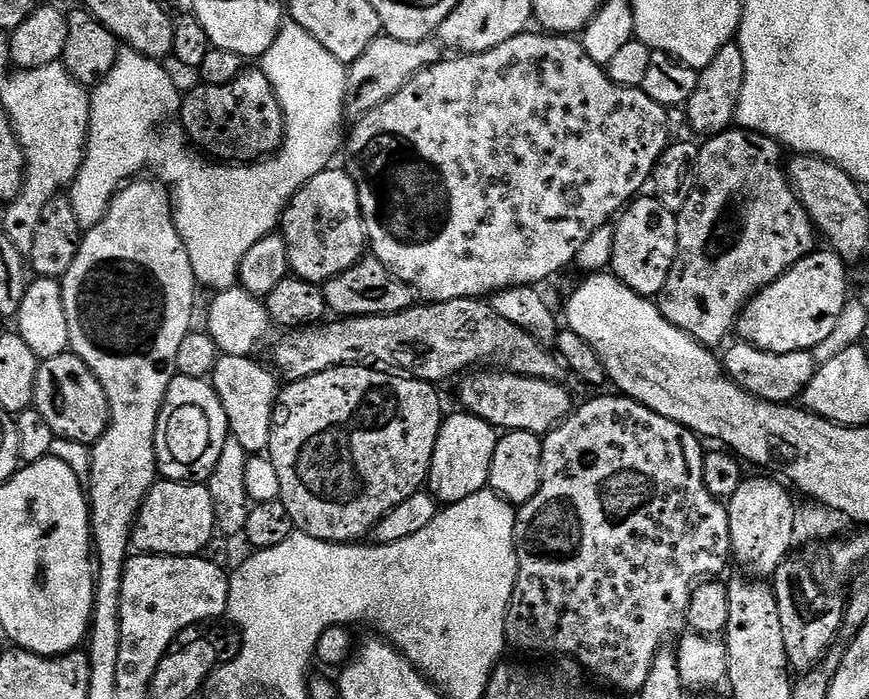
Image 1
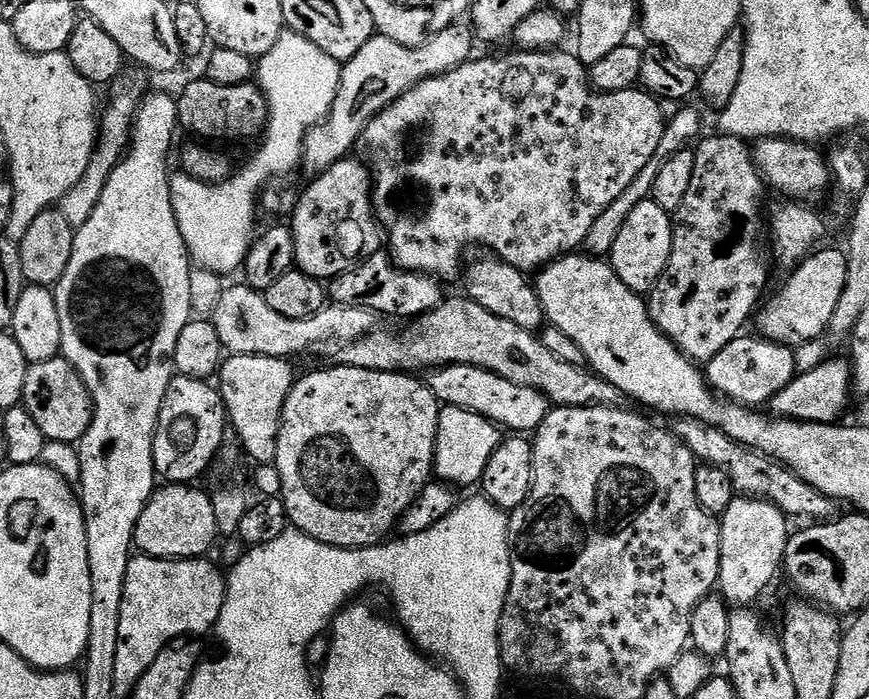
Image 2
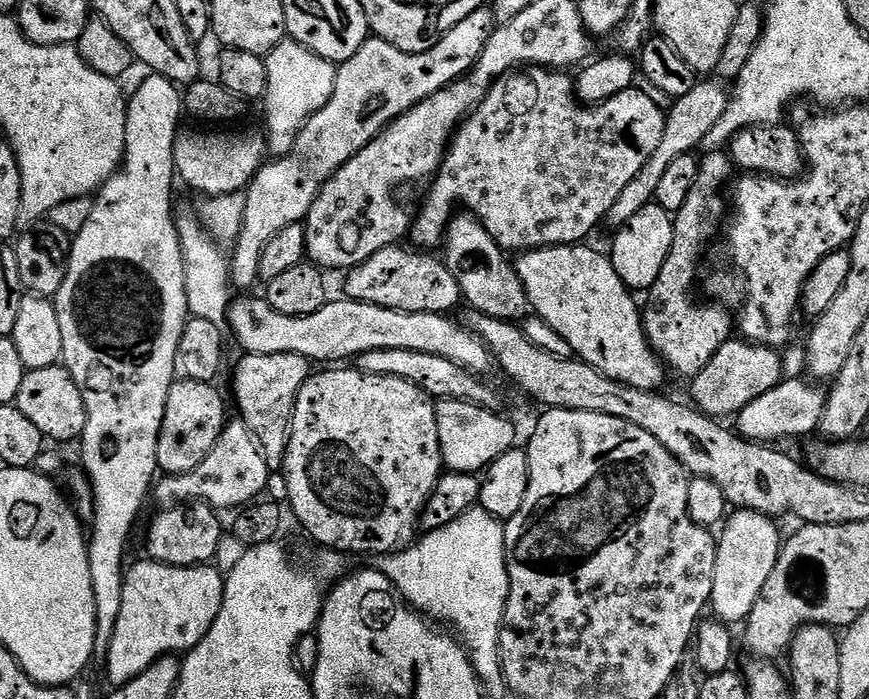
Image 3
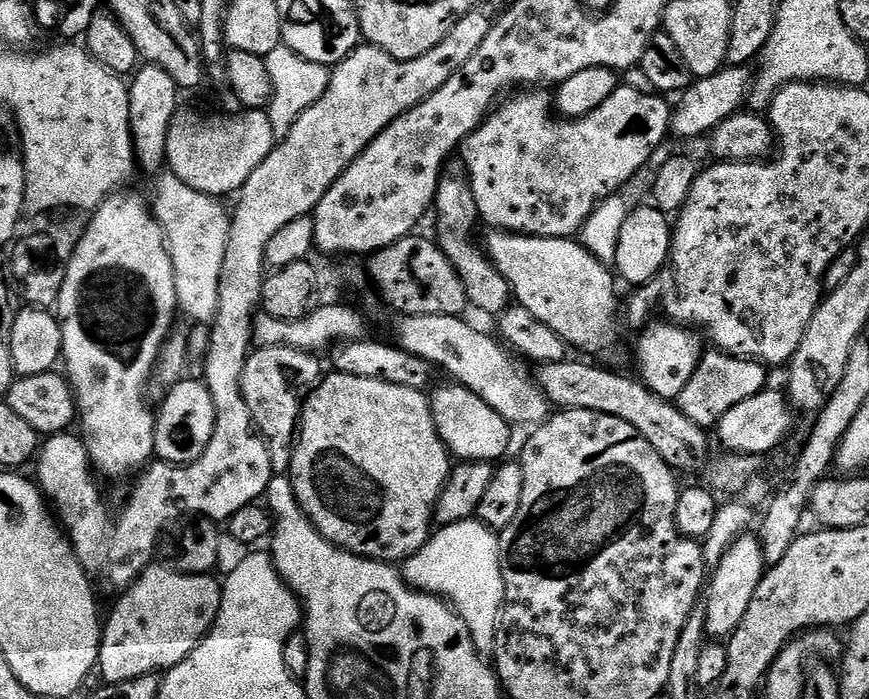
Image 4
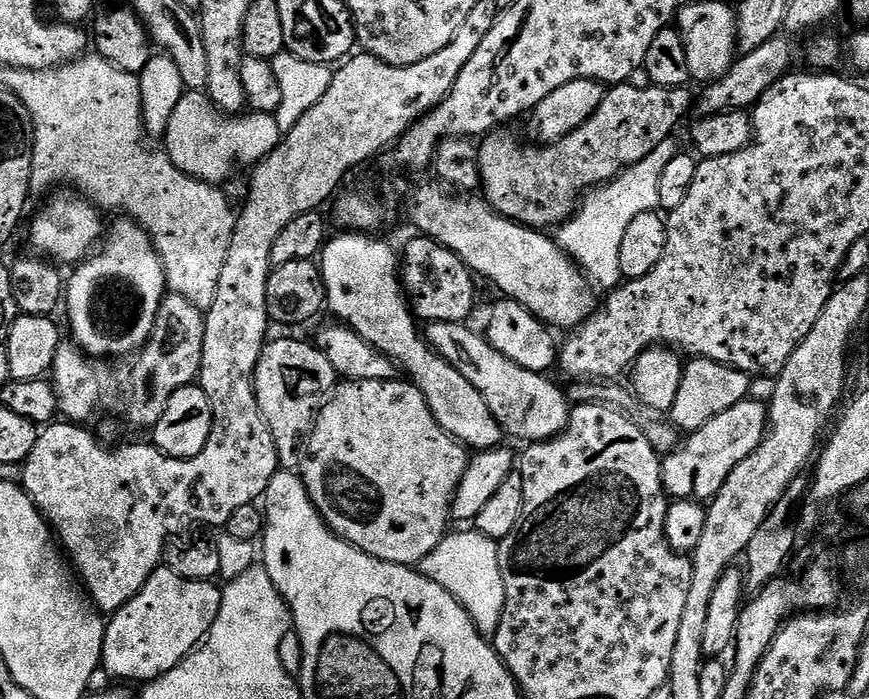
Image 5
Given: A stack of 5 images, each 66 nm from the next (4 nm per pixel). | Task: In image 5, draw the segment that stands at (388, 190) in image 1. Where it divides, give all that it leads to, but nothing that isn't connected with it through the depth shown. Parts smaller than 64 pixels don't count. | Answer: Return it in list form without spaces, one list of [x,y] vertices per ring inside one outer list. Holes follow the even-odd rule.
[[[627,84],[609,87],[604,93],[602,106],[578,130],[566,134],[553,144],[540,144],[536,148],[527,148],[510,130],[489,132],[479,141],[480,182],[483,199],[500,216],[513,220],[516,224],[524,224],[537,230],[552,230],[575,214],[582,203],[582,197],[589,190],[608,183],[619,176],[625,168],[634,166],[658,146],[658,142],[669,139],[676,128],[676,123],[688,112],[692,104],[692,96],[687,87],[635,89]]]

